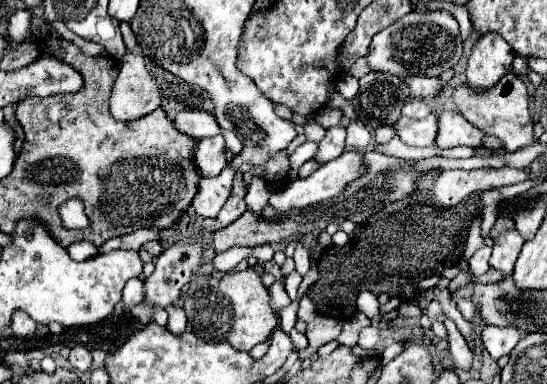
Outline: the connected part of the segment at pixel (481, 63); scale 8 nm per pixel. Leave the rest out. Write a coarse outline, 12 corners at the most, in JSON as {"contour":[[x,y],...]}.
{"contour":[[485,33],[471,49],[467,83],[493,87],[515,53]]}

